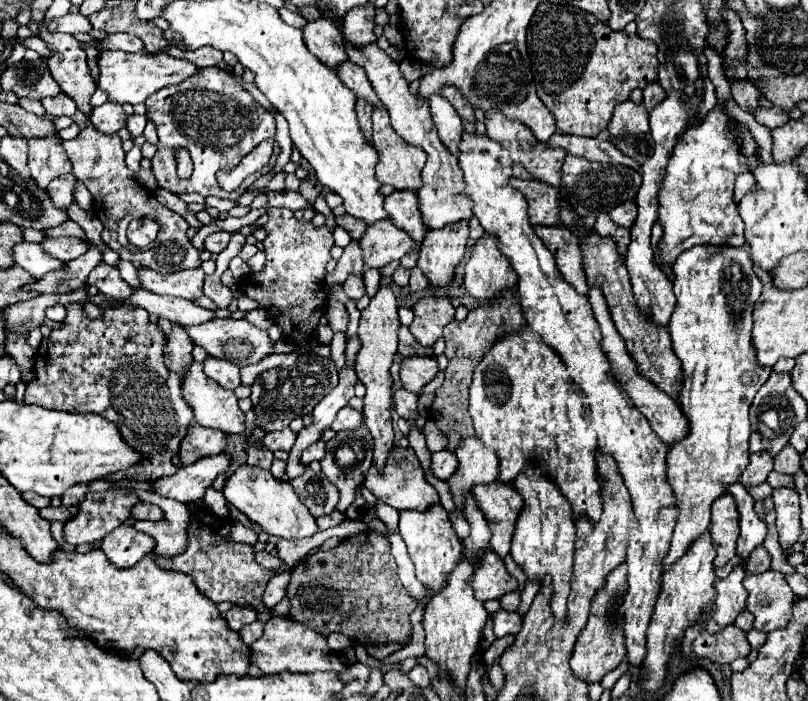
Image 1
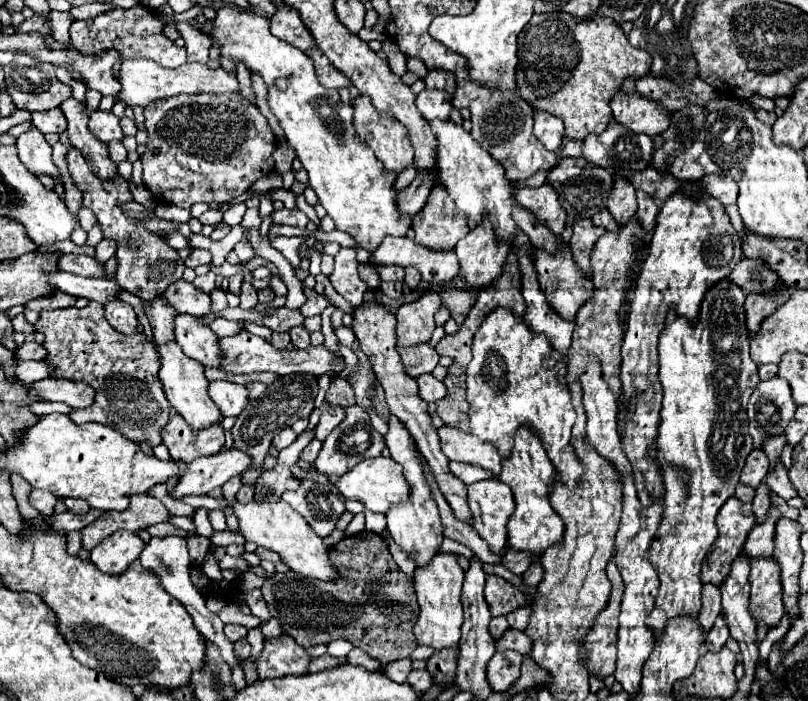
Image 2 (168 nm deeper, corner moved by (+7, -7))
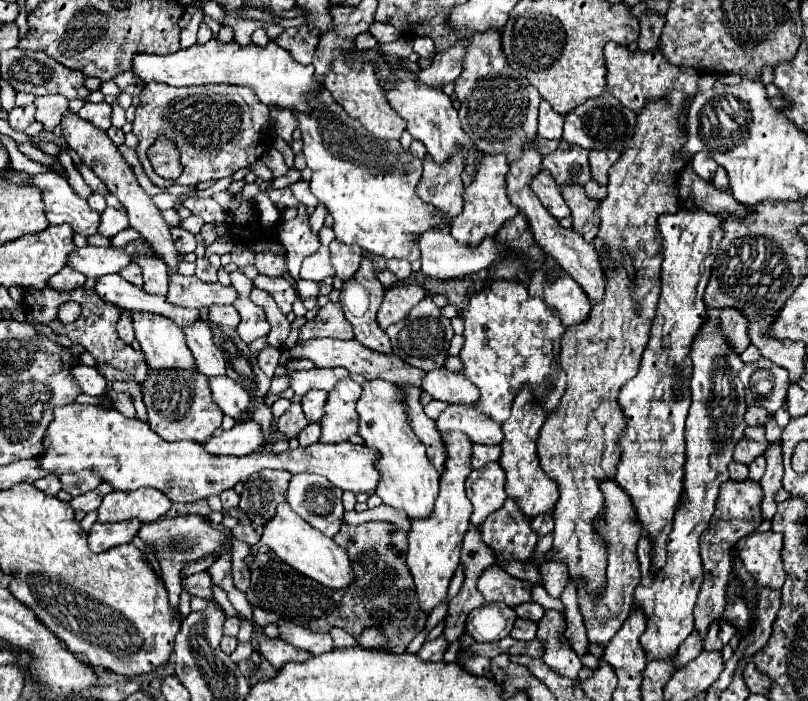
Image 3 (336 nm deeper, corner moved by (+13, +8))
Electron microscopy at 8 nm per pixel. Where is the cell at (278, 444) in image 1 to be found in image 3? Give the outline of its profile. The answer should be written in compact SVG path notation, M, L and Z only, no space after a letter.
M291 404L289 406L289 410L279 418L279 424L277 424L277 428L283 432L283 434L287 434L287 436L297 436L301 430L301 426L305 426L307 424L307 420L305 420L305 416L303 416L303 410L301 410L301 406L299 404Z

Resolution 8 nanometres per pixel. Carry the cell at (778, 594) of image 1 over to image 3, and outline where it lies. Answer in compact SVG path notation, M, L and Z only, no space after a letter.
M755 532L737 542L739 556L761 588L781 590L785 570L781 562L783 536L775 532Z

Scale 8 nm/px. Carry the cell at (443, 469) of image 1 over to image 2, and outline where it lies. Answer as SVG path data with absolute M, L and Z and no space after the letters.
M451 463L451 473L457 475L465 485L471 485L471 483L479 483L479 481L485 481L491 475L491 471L483 469L483 467L475 467L475 465L469 465L469 463Z

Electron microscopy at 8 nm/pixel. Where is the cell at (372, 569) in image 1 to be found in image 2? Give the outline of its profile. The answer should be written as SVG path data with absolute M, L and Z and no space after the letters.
M363 531L353 537L345 537L343 541L333 545L333 549L329 551L329 559L335 563L335 567L339 569L339 575L341 575L335 583L305 579L293 571L275 573L273 577L269 577L263 583L263 587L261 587L263 599L267 603L271 617L279 619L283 633L291 635L301 647L319 645L319 643L329 645L335 639L345 639L345 641L353 643L355 647L361 647L369 657L379 659L381 667L409 657L417 649L413 625L415 625L415 619L419 617L419 607L417 607L411 577L405 575L397 567L397 563L393 561L393 557L389 553L385 539L381 535L369 533L369 531Z

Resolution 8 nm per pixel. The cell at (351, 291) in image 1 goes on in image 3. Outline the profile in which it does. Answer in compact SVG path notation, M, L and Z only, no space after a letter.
M339 240L331 242L331 264L335 268L335 274L343 282L353 278L353 274L359 270L361 258L363 258L363 250L361 248L341 244Z

